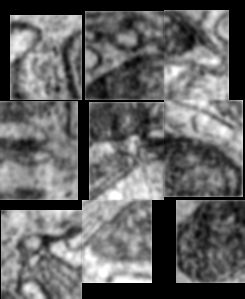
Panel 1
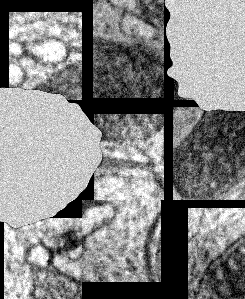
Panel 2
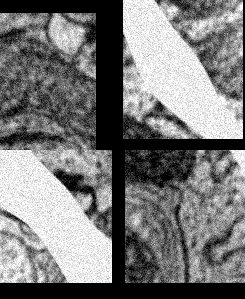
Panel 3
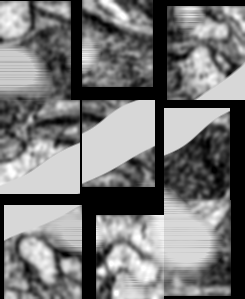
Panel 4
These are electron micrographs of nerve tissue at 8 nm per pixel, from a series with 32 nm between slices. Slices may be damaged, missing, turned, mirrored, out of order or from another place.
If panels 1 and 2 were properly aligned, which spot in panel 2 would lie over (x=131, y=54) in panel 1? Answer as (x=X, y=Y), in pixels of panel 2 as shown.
(x=60, y=65)

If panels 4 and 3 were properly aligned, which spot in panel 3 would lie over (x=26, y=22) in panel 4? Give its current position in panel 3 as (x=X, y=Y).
(x=54, y=37)

